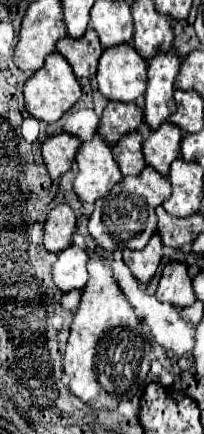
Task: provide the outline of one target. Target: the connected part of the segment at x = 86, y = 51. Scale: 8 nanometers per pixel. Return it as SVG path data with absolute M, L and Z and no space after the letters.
M88 29L84 37L72 39L64 37L56 45L58 53L64 55L64 59L72 65L74 75L80 77L92 77L98 67L98 59L102 55L102 45L98 41L98 33L94 29Z

